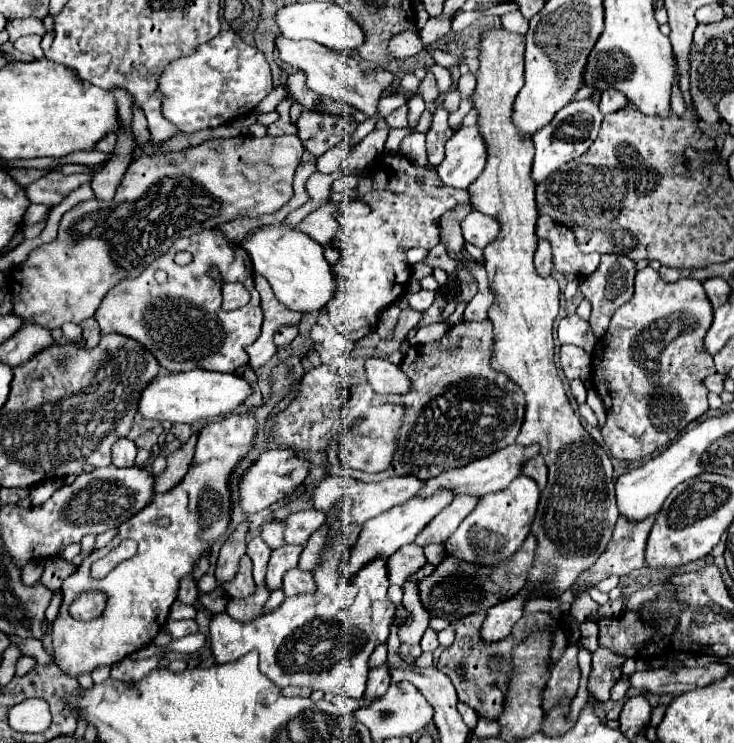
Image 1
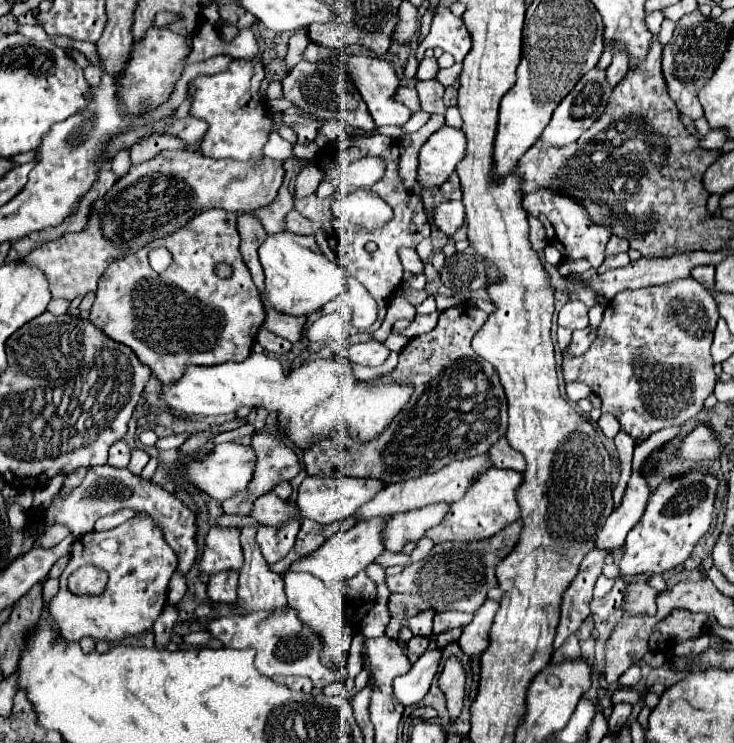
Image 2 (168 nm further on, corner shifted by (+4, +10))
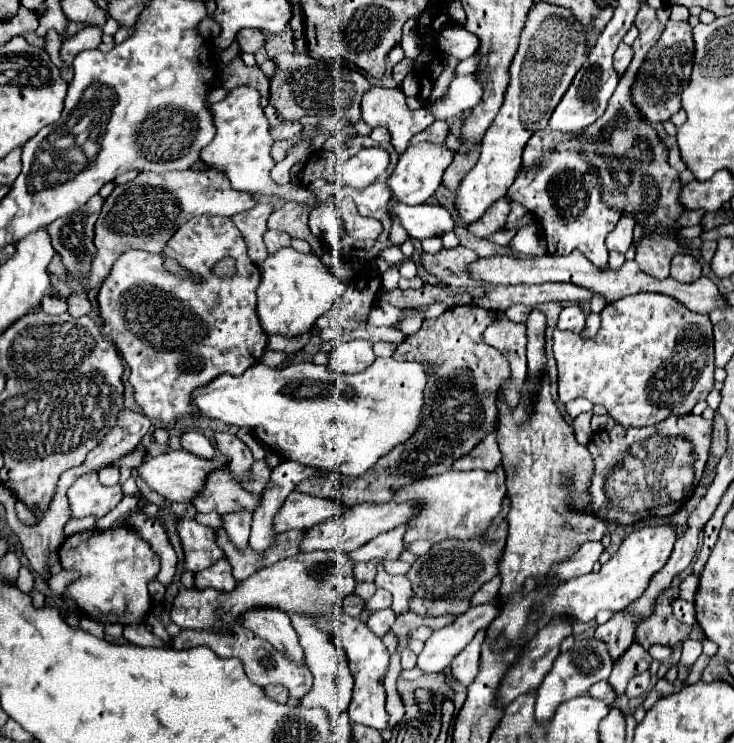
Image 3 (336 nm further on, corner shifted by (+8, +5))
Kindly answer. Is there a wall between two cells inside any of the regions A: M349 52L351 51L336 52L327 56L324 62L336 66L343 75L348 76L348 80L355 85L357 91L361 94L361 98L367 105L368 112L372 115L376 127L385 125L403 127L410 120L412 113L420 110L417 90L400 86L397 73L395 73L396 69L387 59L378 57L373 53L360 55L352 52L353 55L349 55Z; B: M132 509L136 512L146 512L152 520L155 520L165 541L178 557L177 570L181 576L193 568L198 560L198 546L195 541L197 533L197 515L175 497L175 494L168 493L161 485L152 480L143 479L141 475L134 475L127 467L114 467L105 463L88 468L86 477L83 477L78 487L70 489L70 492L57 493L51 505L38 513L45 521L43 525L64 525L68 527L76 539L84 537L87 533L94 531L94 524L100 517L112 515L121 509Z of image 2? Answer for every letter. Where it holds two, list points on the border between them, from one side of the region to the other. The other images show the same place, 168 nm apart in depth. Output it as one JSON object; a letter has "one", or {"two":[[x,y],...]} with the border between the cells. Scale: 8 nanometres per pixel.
{"A":{"two":[[399,85],[393,97],[412,112]]},"B":"one"}

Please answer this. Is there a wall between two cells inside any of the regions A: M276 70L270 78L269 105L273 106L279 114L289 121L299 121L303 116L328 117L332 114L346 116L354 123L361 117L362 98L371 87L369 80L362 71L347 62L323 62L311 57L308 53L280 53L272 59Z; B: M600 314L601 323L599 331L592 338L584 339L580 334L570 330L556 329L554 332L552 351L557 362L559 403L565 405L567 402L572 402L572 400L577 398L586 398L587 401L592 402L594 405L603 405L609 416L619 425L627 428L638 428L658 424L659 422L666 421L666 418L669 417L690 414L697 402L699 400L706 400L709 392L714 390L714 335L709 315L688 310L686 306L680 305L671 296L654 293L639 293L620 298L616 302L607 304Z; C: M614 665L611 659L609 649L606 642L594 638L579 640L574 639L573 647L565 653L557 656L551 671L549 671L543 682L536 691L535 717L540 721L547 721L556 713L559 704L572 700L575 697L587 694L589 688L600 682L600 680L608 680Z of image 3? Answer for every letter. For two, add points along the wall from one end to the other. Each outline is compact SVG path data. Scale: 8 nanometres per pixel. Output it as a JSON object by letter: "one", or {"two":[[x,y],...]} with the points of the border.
{"A":"one","B":"one","C":"one"}

